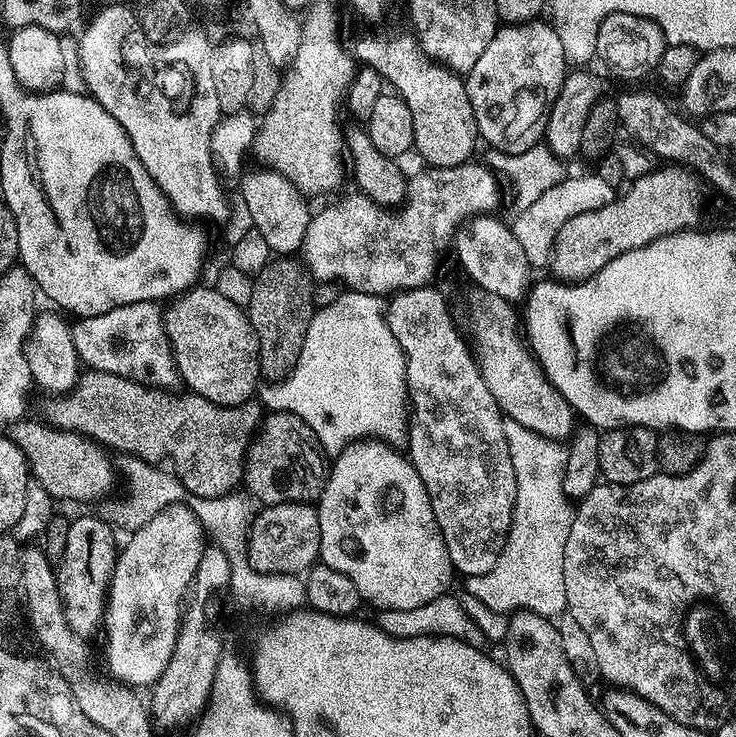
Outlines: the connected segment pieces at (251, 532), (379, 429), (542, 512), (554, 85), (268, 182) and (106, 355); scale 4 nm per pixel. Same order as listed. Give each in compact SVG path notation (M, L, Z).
M269 504L259 509L261 512L257 516L253 515L250 520L248 529L248 560L249 569L252 572L265 572L265 577L281 578L284 576L299 577L301 574L307 573L308 569L313 567L320 559L320 513L312 504Z
M344 290L325 308L324 305L317 307L310 330L306 330L306 342L302 342L302 354L298 354L295 368L283 380L265 383L258 396L265 409L302 416L306 426L314 430L321 448L332 456L339 455L347 444L363 438L382 439L393 446L403 445L408 439L407 398L404 351L388 325L385 301L369 292L351 290Z
M541 436L524 438L528 440L509 439L510 462L514 462L516 479L516 506L512 515L512 529L506 546L494 562L494 570L481 576L470 576L463 581L464 588L484 608L492 612L533 612L539 616L556 618L559 612L567 609L566 582L562 582L562 558L566 554L566 540L570 538L570 526L574 515L573 505L564 495L564 467L568 461L565 447L558 442Z
M537 18L526 24L497 27L490 46L486 46L474 70L466 74L476 130L489 149L518 155L544 140L548 115L558 98L558 90L562 90L566 61L562 38L551 23L542 21Z
M269 168L245 171L240 178L240 196L248 214L251 227L263 235L271 253L290 256L297 253L304 244L306 230L313 213L307 197L284 175Z
M150 300L134 302L130 306L118 306L106 314L85 316L75 323L70 329L81 365L93 372L118 374L152 388L172 390L177 387L176 359L164 329L164 313L159 303Z

